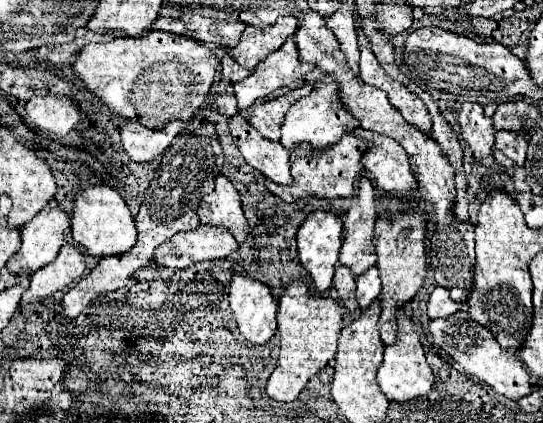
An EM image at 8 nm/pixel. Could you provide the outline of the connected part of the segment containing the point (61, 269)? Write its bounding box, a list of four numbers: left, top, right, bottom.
[21,245,87,305]

